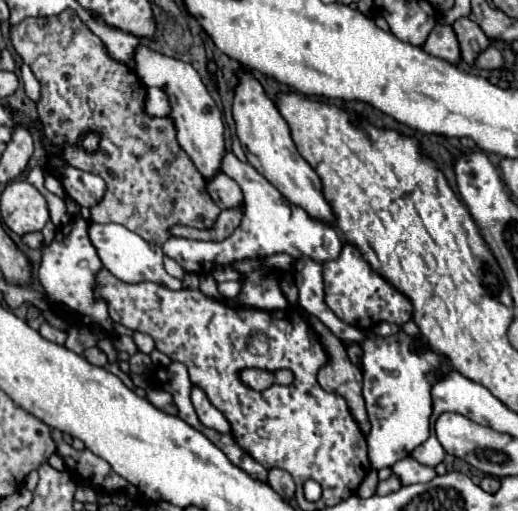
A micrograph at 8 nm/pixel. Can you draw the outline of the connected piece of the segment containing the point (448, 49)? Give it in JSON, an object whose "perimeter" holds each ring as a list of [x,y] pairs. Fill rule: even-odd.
{"perimeter":[[[436,25],[428,35],[426,43],[422,45],[422,49],[448,63],[460,63],[460,49],[458,49],[458,41],[452,27]]]}

